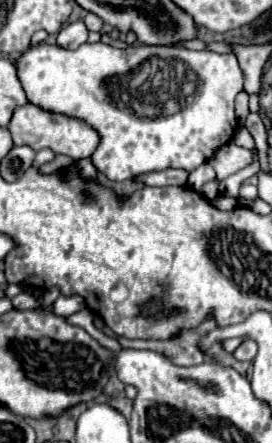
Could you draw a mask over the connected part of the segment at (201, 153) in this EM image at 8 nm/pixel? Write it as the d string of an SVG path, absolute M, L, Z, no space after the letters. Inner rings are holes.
M86 42L78 50L64 50L56 44L38 44L16 62L16 68L32 104L46 112L78 118L98 132L100 144L92 154L92 162L98 172L106 174L110 180L128 180L144 172L166 168L190 172L208 162L220 146L232 140L236 130L234 100L236 94L244 90L244 72L234 54L192 52L174 46L120 50L102 42Z

